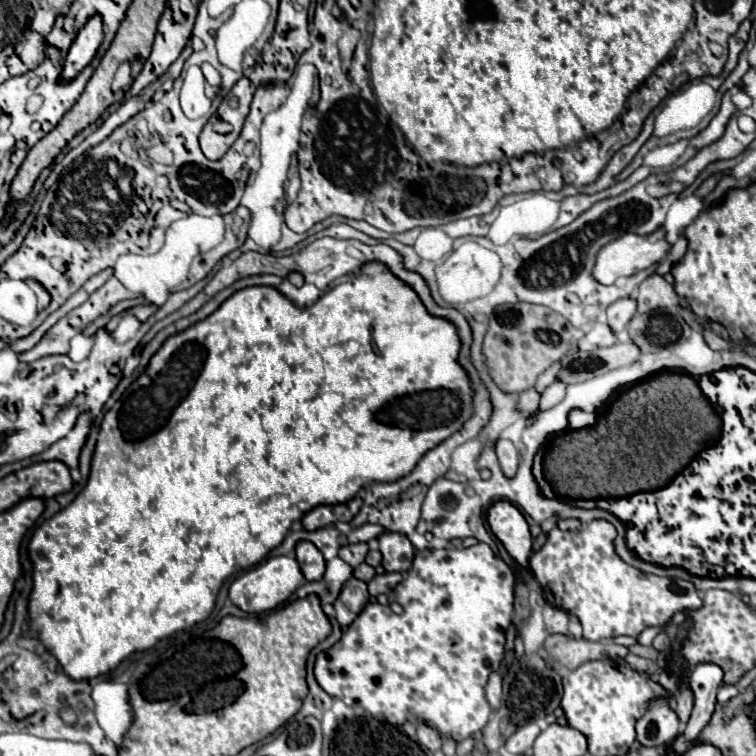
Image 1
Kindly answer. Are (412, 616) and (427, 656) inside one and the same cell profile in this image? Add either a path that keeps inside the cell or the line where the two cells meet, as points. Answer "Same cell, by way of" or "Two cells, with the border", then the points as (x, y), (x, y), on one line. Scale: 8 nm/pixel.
Same cell, by way of (416, 636), (429, 653)

